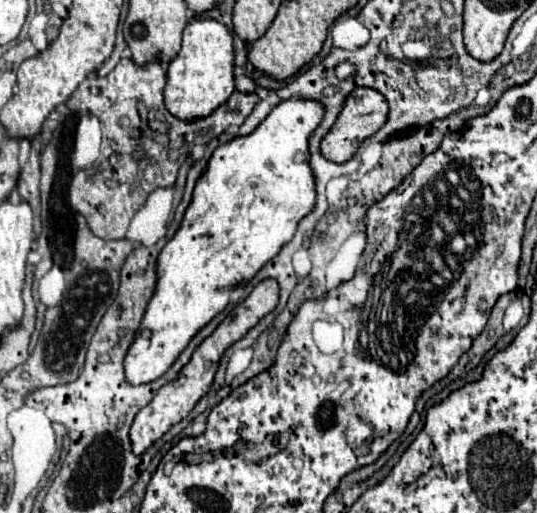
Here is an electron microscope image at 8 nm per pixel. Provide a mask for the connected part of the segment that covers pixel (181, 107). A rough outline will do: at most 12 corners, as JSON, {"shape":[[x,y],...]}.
{"shape":[[191,20],[167,66],[165,108],[195,120],[233,94],[233,38]]}

